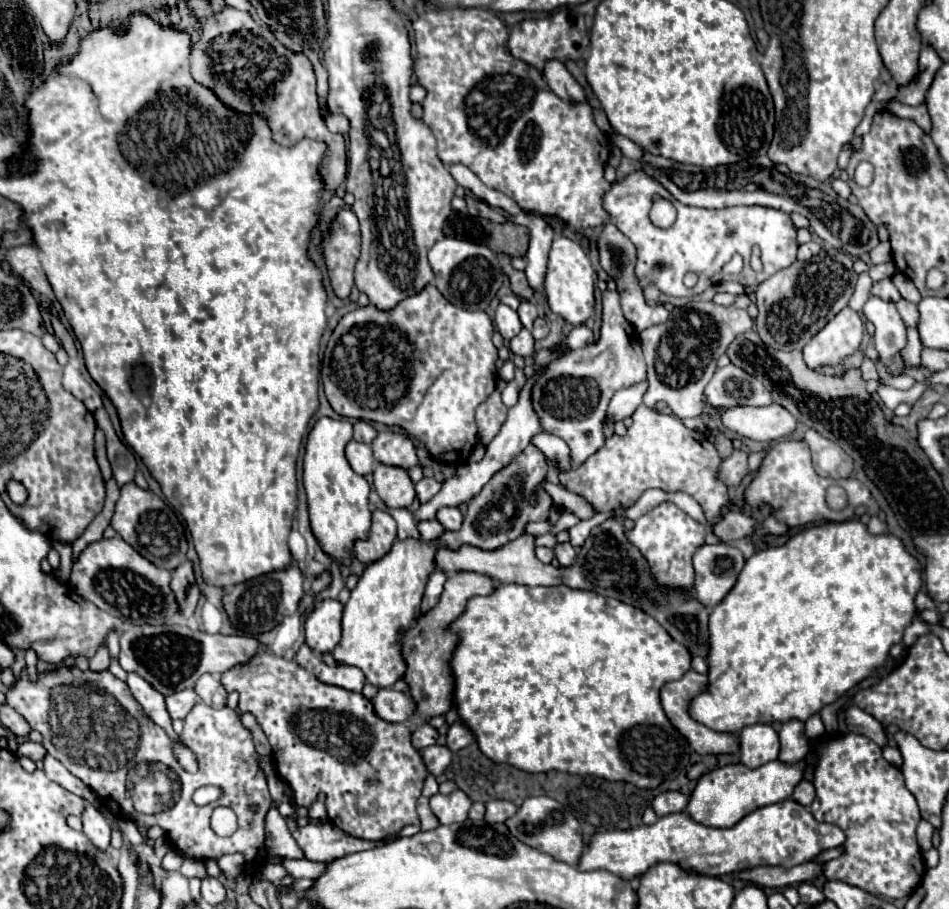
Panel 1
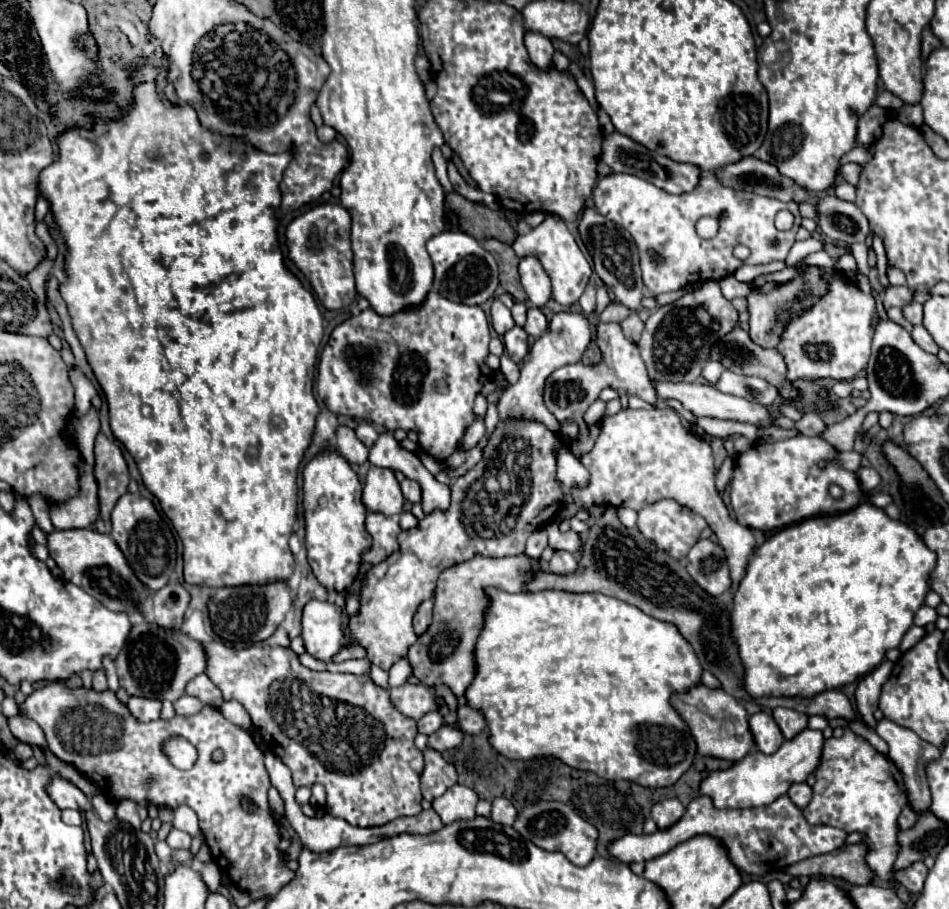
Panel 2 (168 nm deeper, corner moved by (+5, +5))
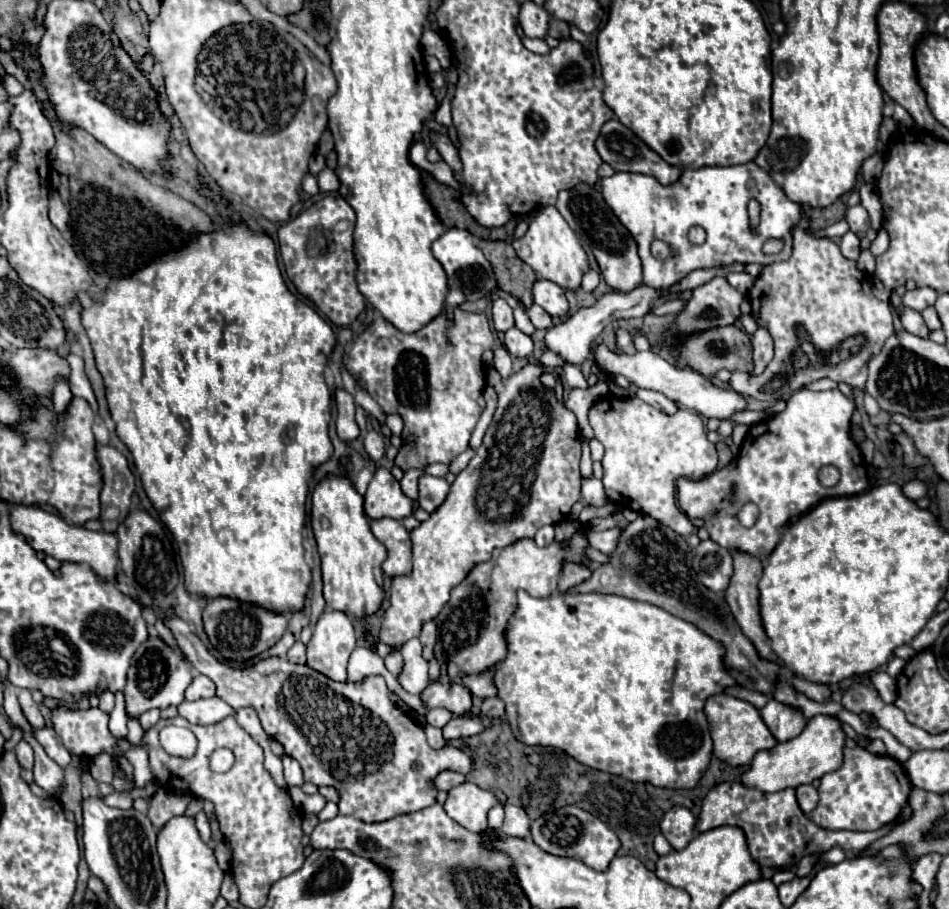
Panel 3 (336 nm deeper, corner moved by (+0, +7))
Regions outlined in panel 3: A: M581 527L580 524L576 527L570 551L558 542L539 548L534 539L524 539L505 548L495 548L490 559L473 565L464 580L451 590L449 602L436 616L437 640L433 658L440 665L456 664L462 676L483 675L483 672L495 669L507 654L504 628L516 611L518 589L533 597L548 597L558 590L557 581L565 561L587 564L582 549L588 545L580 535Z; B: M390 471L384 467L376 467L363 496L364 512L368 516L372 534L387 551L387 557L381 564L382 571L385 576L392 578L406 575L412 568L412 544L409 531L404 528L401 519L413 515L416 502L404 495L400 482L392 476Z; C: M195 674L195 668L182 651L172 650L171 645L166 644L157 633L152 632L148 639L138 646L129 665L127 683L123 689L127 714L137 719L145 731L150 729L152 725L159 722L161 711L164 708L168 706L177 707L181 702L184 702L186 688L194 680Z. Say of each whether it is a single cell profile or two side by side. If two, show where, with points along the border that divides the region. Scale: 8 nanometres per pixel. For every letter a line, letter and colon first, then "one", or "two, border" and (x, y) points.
A: one
B: two, border (369, 519), (392, 517), (400, 520)
C: two, border (161, 710), (155, 707), (148, 708), (137, 719)

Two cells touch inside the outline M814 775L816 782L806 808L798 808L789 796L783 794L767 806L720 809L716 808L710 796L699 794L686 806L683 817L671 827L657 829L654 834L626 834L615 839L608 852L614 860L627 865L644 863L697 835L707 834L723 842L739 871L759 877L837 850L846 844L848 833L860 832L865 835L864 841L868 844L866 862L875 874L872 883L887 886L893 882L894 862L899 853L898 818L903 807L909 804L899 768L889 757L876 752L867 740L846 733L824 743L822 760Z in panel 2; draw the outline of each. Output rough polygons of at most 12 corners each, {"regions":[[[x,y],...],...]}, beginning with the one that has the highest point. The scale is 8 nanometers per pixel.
{"regions":[[[846,733],[824,743],[812,824],[860,832],[873,884],[894,880],[908,805],[889,757]],[[699,794],[654,834],[608,847],[627,865],[700,834],[758,877],[837,850],[848,832],[807,822],[786,794],[716,808]]]}

